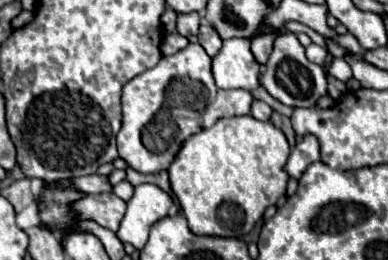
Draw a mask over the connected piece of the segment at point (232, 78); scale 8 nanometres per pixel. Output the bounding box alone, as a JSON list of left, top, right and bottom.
[212,40,258,90]

